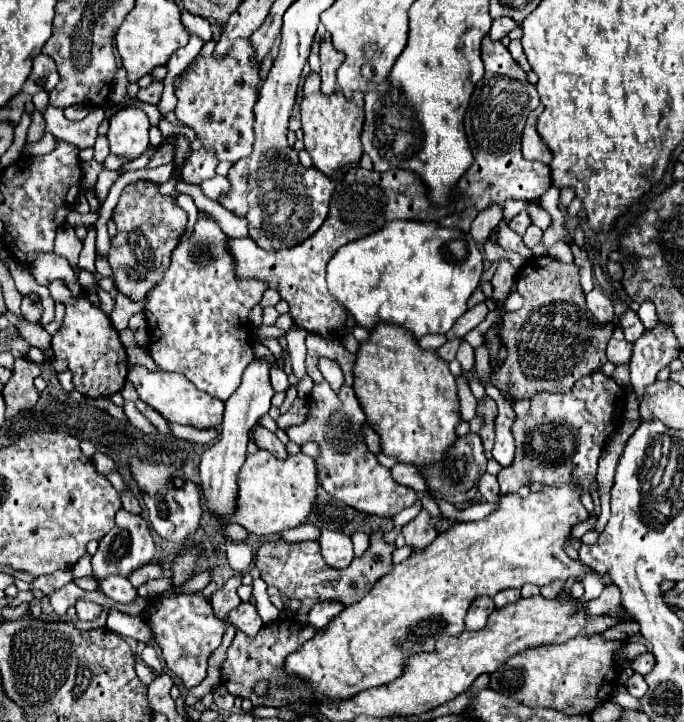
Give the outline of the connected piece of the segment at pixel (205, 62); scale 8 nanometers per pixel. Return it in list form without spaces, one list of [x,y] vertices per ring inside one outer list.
[[[238,40],[234,50],[224,60],[214,58],[196,58],[198,66],[186,74],[186,80],[176,88],[178,106],[176,116],[198,132],[204,146],[214,146],[218,160],[238,162],[252,152],[254,144],[254,112],[256,86],[258,86],[258,68],[252,70],[252,46],[250,40]]]

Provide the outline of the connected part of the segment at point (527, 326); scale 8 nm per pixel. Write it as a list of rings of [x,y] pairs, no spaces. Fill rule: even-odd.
[[[534,256],[526,260],[524,266],[518,270],[516,288],[518,294],[524,298],[524,306],[516,312],[506,312],[504,320],[496,326],[490,326],[490,330],[484,336],[484,346],[490,350],[492,386],[506,392],[512,400],[522,400],[522,398],[532,398],[534,394],[540,392],[568,392],[574,388],[574,384],[580,378],[602,370],[606,362],[606,344],[612,336],[612,328],[600,328],[592,312],[586,308],[576,264],[564,264],[550,256],[540,256],[540,258]],[[500,346],[506,348],[506,360],[502,364],[496,362],[496,354],[500,352]]]

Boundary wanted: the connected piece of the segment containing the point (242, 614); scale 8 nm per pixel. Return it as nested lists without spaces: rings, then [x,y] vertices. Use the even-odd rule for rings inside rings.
[[[242,602],[238,608],[234,608],[228,614],[228,620],[242,632],[246,632],[248,636],[256,636],[258,630],[264,626],[264,622],[258,616],[258,610],[254,604],[250,602]]]

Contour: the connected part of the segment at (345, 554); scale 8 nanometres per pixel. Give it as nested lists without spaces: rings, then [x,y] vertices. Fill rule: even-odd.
[[[322,530],[320,536],[320,550],[322,550],[322,558],[326,560],[328,566],[332,568],[346,568],[350,566],[352,558],[354,558],[354,550],[352,550],[352,540],[346,534],[340,532],[330,532],[330,530]]]

